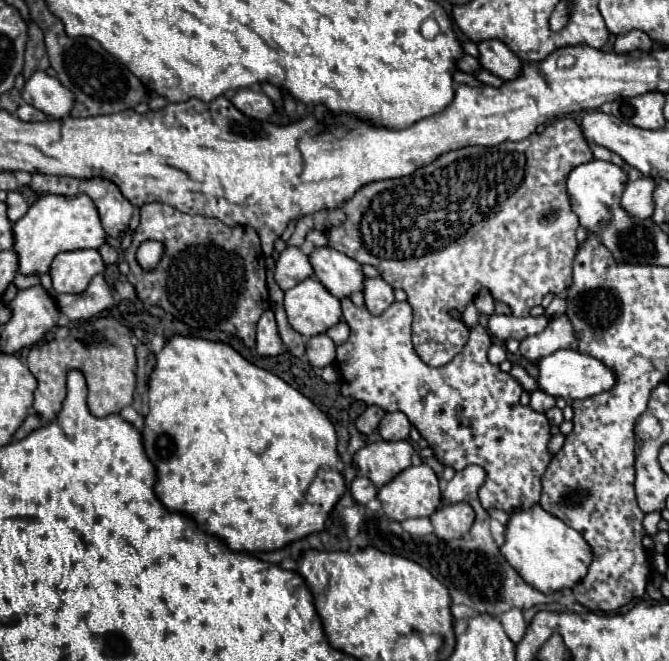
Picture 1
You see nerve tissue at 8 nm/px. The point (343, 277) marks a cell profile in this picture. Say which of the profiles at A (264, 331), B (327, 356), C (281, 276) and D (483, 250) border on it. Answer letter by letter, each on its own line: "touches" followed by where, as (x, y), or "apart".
A: apart
B: apart
C: touches (310, 263)
D: touches (344, 254)

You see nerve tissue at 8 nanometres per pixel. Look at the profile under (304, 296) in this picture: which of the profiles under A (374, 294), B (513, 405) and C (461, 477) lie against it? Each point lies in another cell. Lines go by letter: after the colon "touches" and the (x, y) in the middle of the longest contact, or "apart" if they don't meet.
A: apart
B: touches (341, 309)
C: apart

